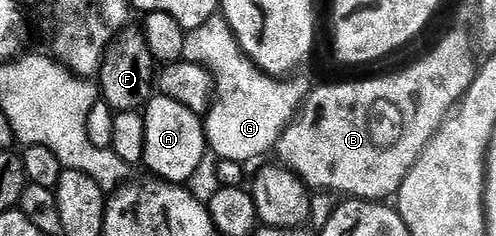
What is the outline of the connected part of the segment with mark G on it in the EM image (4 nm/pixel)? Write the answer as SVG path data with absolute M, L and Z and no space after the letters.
M217 16L206 20L196 30L187 31L184 39L183 61L196 62L204 67L212 75L214 83L214 95L216 99L212 102L212 111L204 122L204 133L208 135L208 148L217 159L238 161L243 164L250 163L251 158L260 158L267 150L271 151L276 143L280 141L284 131L292 125L302 106L302 94L300 98L300 86L296 82L279 82L279 77L265 73L260 67L252 63L251 58L245 54L236 39L227 19Z

